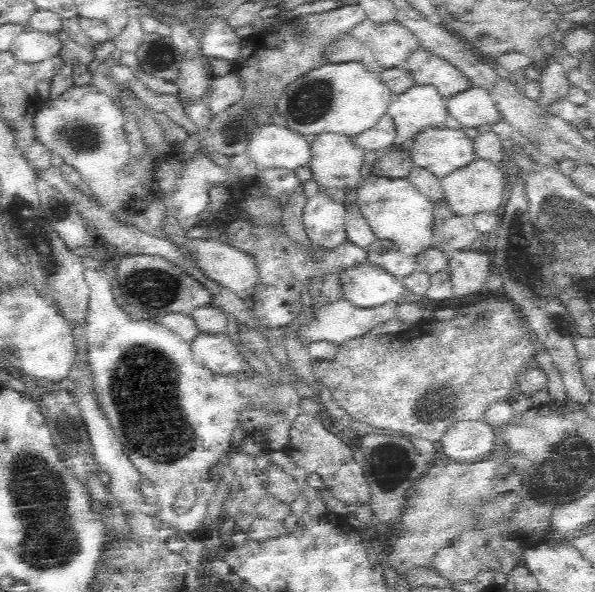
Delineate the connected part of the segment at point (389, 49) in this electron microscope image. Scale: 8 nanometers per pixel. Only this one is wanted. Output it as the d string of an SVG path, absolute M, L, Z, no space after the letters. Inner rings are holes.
M363 20L355 24L349 32L333 40L323 52L323 60L327 58L329 63L339 62L361 62L367 70L379 75L385 68L395 68L404 66L405 61L409 58L411 52L419 48L419 39L413 35L405 25L393 20L385 24L377 24L371 20Z

